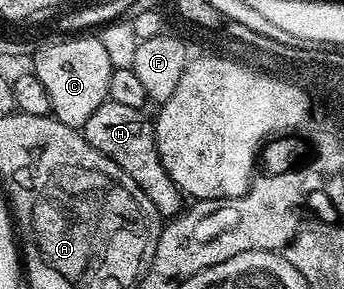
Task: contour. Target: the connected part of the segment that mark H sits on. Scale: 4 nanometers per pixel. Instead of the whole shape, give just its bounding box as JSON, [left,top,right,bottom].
[83,100,183,219]

